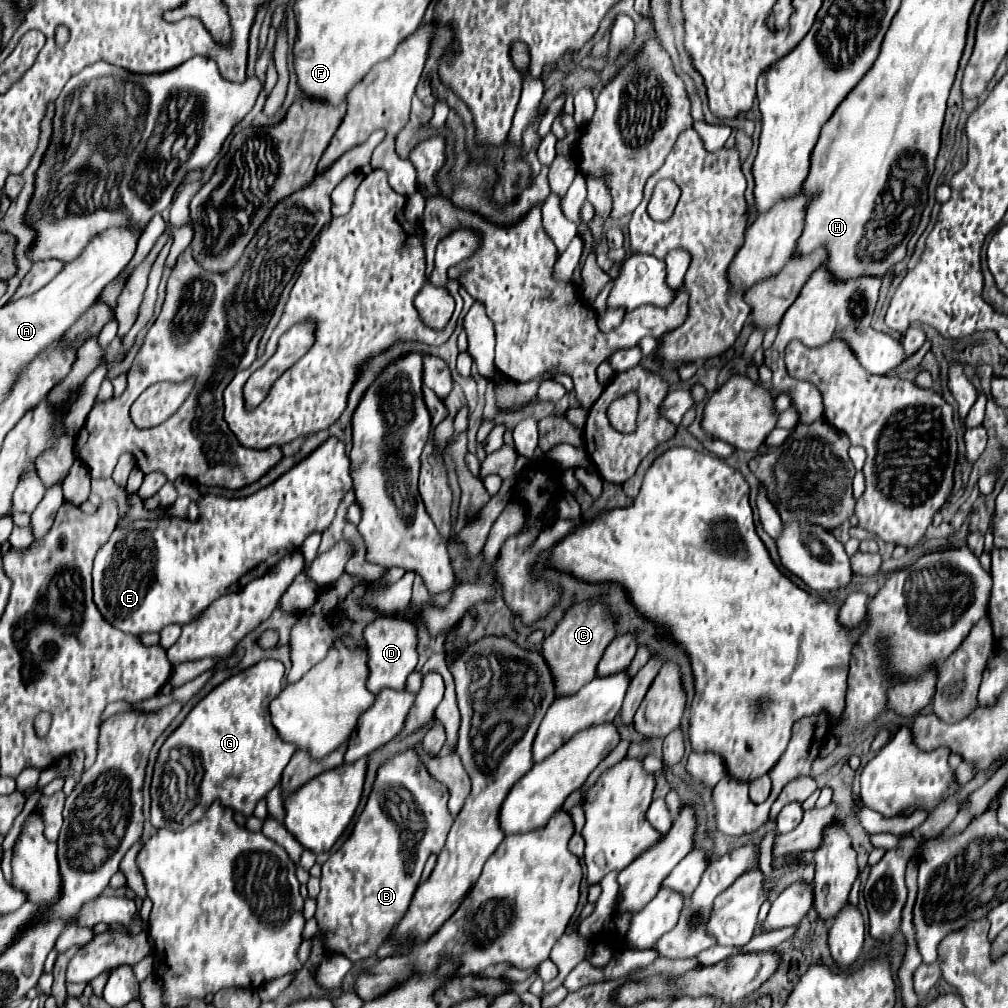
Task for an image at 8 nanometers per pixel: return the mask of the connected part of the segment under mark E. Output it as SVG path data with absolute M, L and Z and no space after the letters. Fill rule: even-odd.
M328 437L274 483L248 497L226 497L222 493L200 495L198 521L164 517L154 521L124 523L112 531L110 539L100 547L94 559L94 603L110 625L130 635L160 631L170 623L186 625L220 595L244 587L250 571L254 571L260 563L272 567L286 553L296 551L308 535L328 529L340 501L352 487L352 459L346 445L338 437Z

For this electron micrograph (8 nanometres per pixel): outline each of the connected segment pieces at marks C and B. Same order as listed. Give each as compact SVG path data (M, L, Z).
M590 601L590 603L580 603L568 609L568 613L552 631L552 635L548 635L542 643L542 655L554 677L556 697L570 695L596 677L596 665L612 639L614 639L612 619L604 611L602 603Z
M406 751L380 765L374 789L350 837L322 865L322 891L316 899L318 909L314 917L318 921L320 931L324 933L324 945L328 951L340 953L354 963L358 959L374 955L378 947L388 939L388 935L400 923L410 905L428 855L440 853L440 849L444 847L444 841L454 821L448 813L446 799L446 787L442 787L430 777L418 753Z

